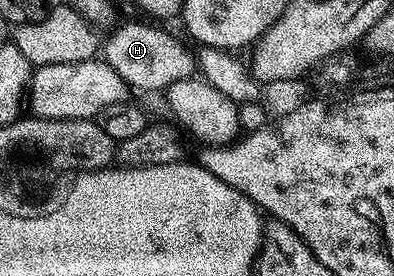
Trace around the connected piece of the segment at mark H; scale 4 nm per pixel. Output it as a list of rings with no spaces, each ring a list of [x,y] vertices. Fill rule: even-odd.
[[[130,21],[127,25],[120,25],[113,30],[115,33],[111,35],[107,43],[105,40],[104,60],[110,64],[112,71],[116,71],[116,75],[120,75],[120,79],[127,81],[131,90],[159,89],[159,91],[165,91],[172,83],[180,83],[180,79],[195,76],[195,50],[190,50],[180,38],[173,37],[166,29],[145,25],[142,21]]]

